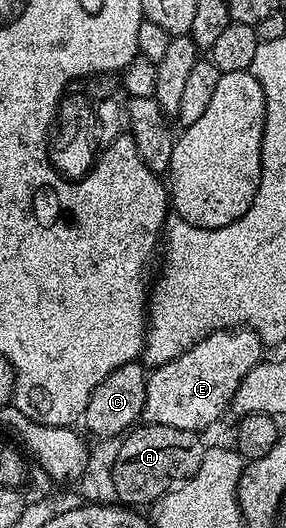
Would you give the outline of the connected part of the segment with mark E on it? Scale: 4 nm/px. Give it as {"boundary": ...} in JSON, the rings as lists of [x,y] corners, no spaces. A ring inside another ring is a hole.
{"boundary":[[[231,328],[224,332],[211,332],[191,348],[184,350],[176,359],[161,364],[146,377],[146,397],[142,410],[142,420],[147,424],[172,426],[176,430],[201,433],[202,428],[210,428],[230,407],[230,399],[236,394],[240,382],[264,359],[264,345],[260,337],[250,328]]]}

